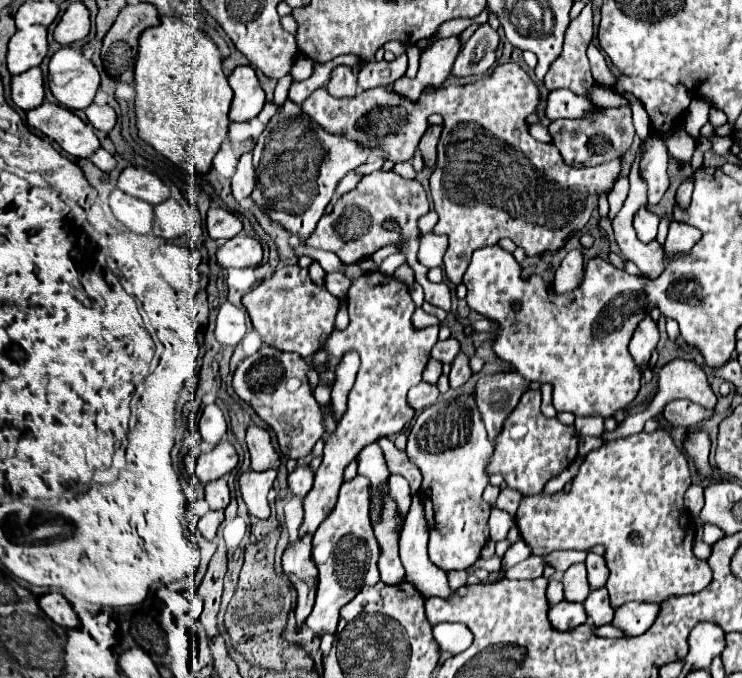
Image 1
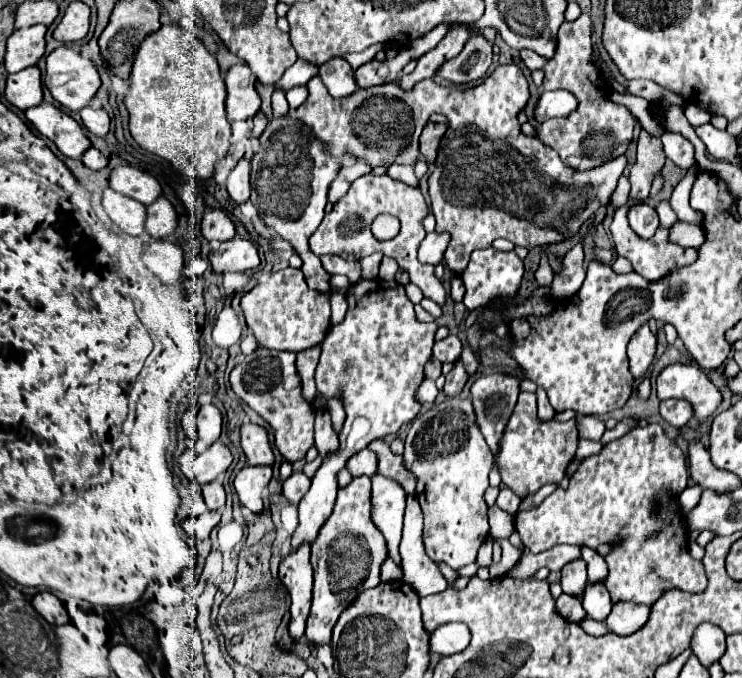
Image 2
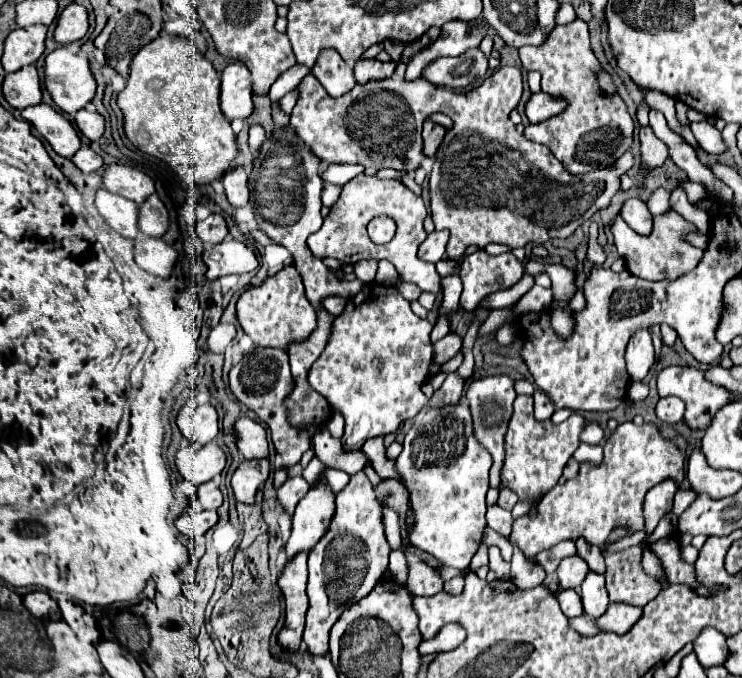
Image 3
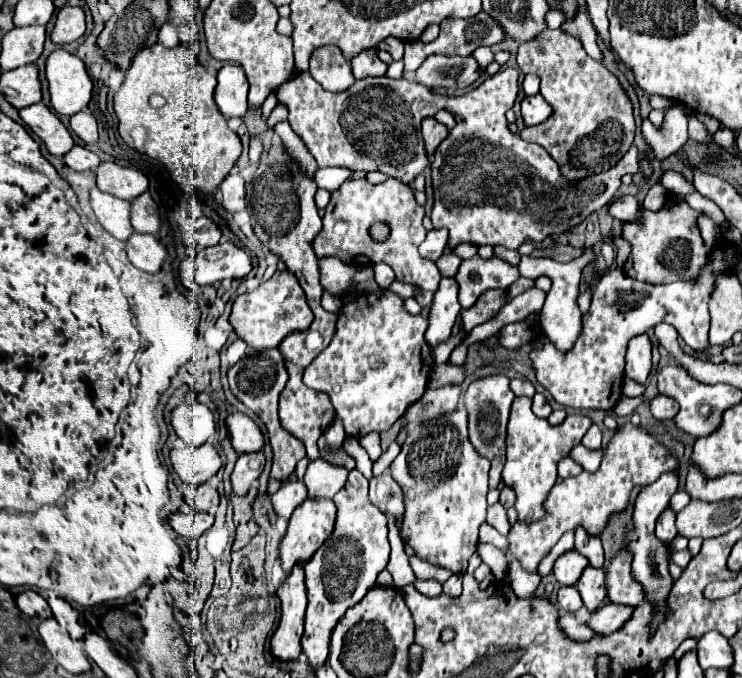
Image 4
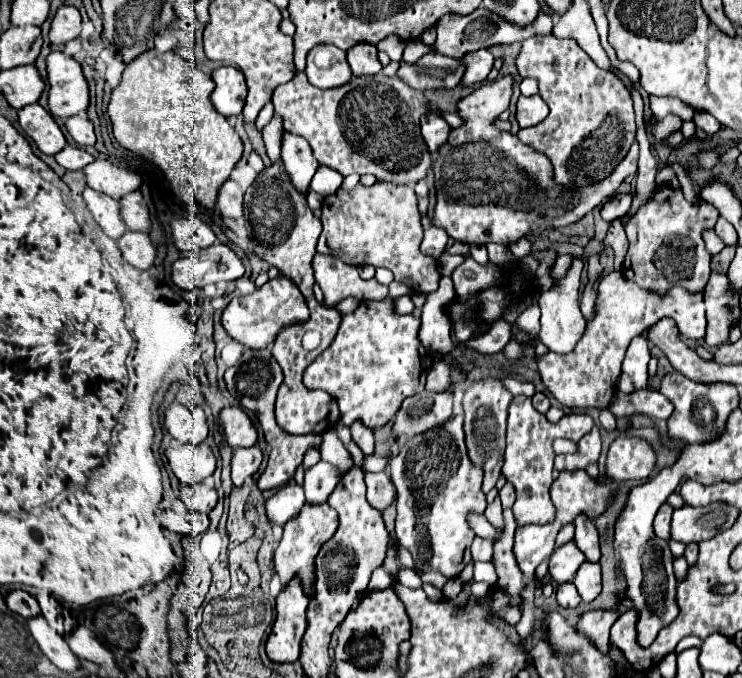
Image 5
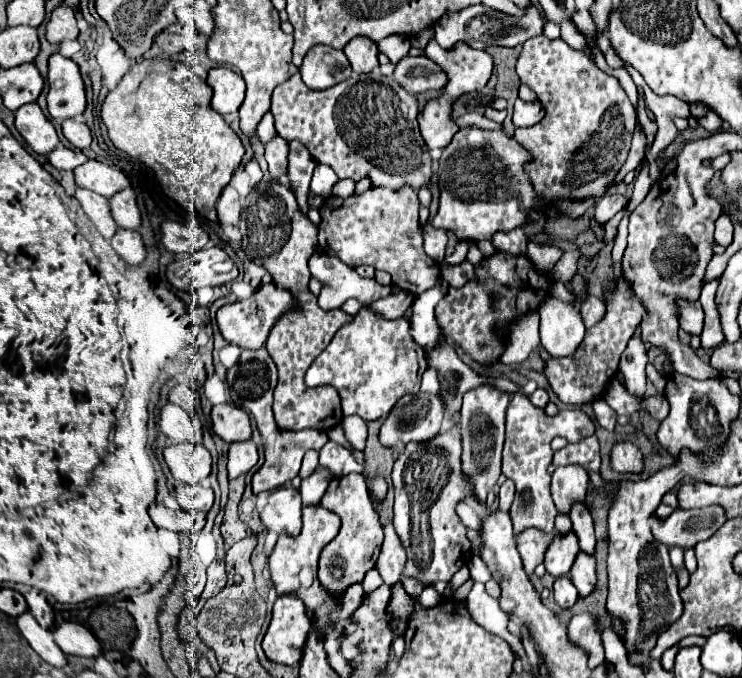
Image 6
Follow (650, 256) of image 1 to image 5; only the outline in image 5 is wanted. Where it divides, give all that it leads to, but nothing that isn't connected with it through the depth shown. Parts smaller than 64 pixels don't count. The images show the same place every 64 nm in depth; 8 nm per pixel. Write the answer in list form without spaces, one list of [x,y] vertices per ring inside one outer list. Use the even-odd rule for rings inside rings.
[[[660,188],[660,194],[642,204],[626,224],[630,246],[624,260],[624,276],[660,296],[676,286],[688,292],[702,292],[710,278],[712,258],[704,246],[702,230],[712,230],[718,216],[718,210],[700,196],[698,204],[690,204],[680,188]]]

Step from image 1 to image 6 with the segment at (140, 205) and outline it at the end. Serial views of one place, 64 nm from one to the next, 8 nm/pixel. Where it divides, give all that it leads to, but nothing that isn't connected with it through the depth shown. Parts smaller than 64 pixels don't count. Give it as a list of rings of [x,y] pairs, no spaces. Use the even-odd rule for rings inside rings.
[[[78,188],[74,198],[80,202],[84,214],[90,218],[90,222],[96,226],[96,230],[104,238],[110,238],[118,230],[116,222],[112,220],[110,212],[108,212],[108,200],[104,196],[90,192],[90,190],[84,190],[84,188]]]

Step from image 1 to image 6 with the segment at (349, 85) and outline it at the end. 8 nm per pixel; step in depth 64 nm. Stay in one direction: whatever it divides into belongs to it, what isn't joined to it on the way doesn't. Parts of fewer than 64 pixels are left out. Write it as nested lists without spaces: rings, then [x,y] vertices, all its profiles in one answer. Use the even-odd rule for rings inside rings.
[[[316,46],[312,48],[300,66],[300,76],[304,84],[312,90],[326,90],[346,78],[350,78],[352,68],[342,50]]]

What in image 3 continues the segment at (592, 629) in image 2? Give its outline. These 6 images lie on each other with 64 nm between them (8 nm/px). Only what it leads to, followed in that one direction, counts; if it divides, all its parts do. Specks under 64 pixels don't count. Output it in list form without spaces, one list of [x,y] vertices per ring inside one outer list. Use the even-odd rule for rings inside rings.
[[[578,616],[578,618],[568,618],[568,624],[580,634],[580,636],[594,636],[596,632],[600,632],[594,624],[594,620],[590,618],[584,618],[584,616]]]

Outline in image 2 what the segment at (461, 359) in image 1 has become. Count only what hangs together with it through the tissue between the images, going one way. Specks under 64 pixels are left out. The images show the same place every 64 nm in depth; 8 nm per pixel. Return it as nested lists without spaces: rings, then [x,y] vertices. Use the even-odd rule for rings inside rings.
[[[458,360],[456,366],[454,366],[454,370],[446,376],[446,384],[444,384],[442,396],[444,396],[444,398],[456,398],[456,396],[462,392],[466,380],[468,380],[468,374],[466,374],[462,362]]]

